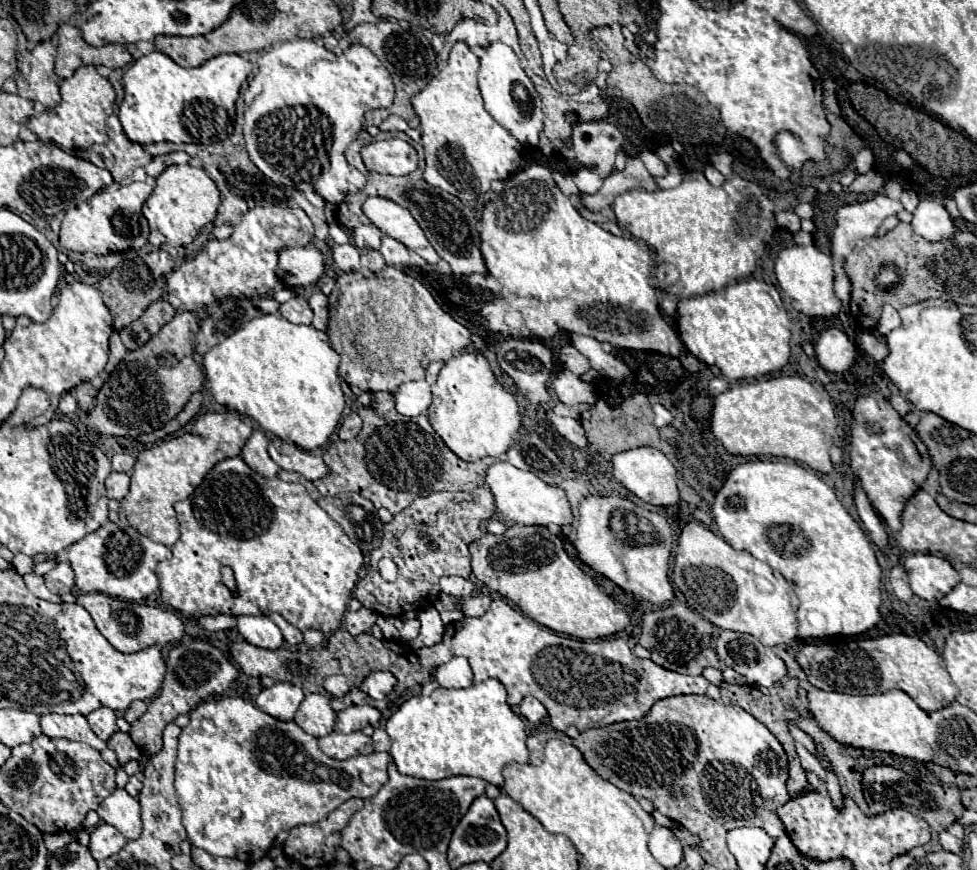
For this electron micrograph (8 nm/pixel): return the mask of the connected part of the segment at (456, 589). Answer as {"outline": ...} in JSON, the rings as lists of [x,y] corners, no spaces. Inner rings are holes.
{"outline":[[[441,577],[441,591],[453,597],[465,597],[471,595],[473,583],[463,577]]]}

